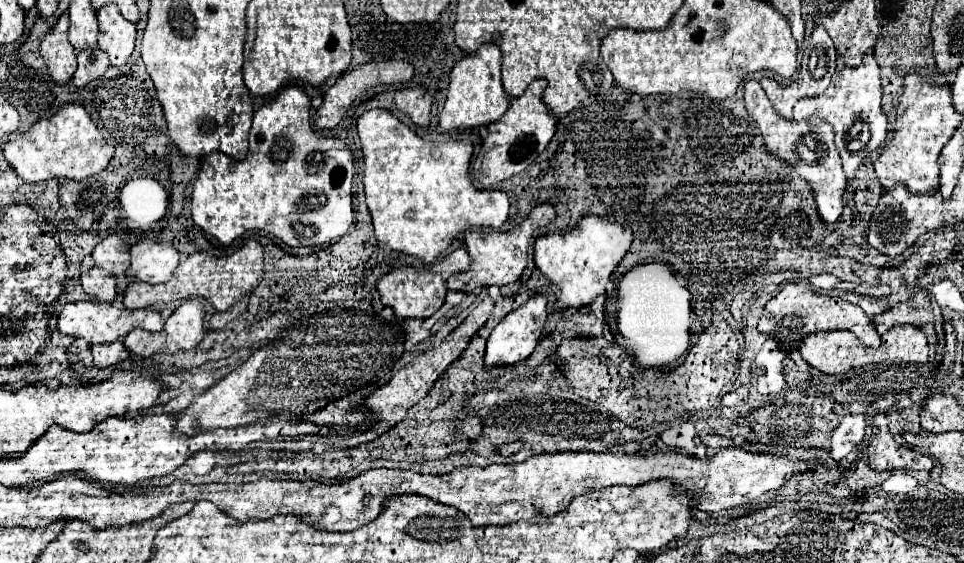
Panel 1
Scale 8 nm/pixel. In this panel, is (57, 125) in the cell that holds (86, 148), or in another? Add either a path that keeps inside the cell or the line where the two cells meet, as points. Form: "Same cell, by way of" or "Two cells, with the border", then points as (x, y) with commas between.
Same cell, by way of (71, 140)

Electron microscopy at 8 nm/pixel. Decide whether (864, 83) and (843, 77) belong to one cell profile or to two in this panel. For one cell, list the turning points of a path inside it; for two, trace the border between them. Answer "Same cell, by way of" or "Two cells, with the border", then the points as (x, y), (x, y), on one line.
Same cell, by way of (853, 80)

